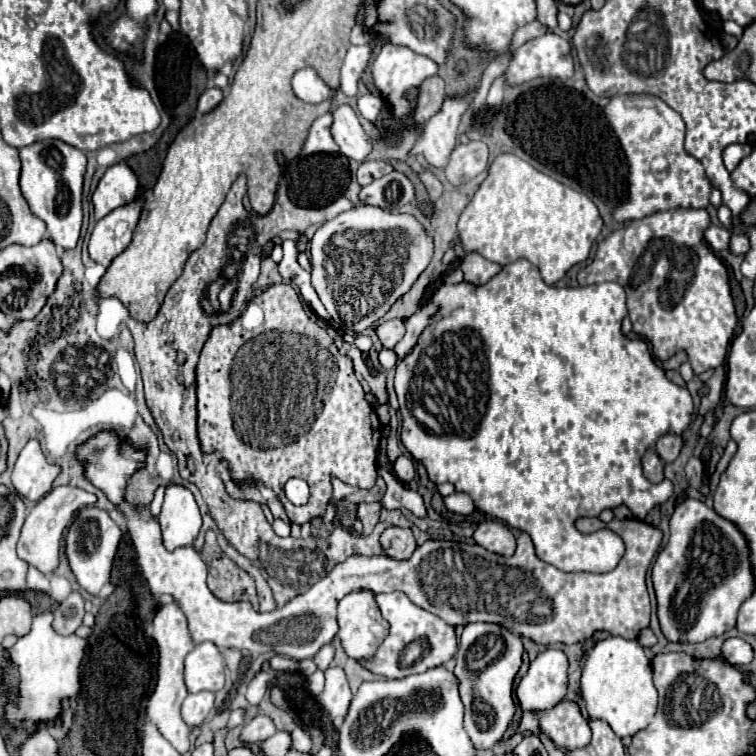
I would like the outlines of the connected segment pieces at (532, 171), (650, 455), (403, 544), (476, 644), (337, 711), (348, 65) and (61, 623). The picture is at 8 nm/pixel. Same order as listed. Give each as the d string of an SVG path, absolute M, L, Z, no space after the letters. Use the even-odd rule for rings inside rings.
M499 155L489 169L489 177L463 209L457 233L465 253L479 253L499 265L527 259L539 269L543 281L553 285L573 265L589 257L601 227L599 211L587 195L557 183L517 155Z
M649 449L643 455L643 475L651 481L651 483L659 483L663 479L663 467L665 463L661 461L661 457L655 453L655 449Z
M401 527L385 529L381 535L381 545L385 553L395 559L407 559L417 547L411 529L401 529Z
M469 623L463 629L457 653L455 675L461 679L461 699L465 705L465 731L477 751L491 749L501 741L515 715L513 679L521 667L521 637L493 623Z
M331 667L325 671L325 691L321 693L321 705L329 711L335 729L341 727L347 717L347 709L351 703L351 691L345 677L345 671L339 667Z
M361 45L361 47L349 47L345 63L341 67L341 85L339 89L347 95L347 97L355 97L357 95L357 83L361 81L361 75L369 63L371 57L371 47L369 45Z
M71 593L55 611L53 611L53 629L61 635L71 635L81 625L85 615L83 597L79 593Z

